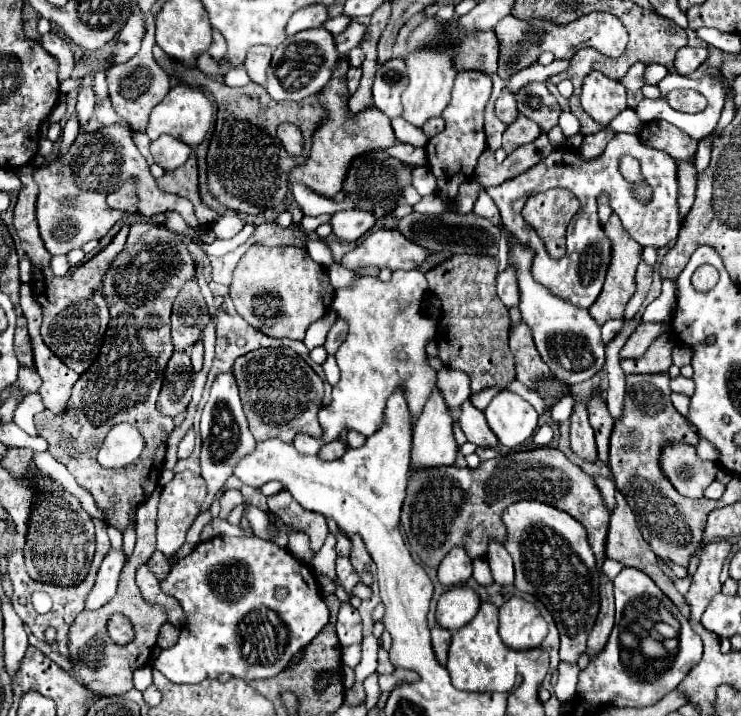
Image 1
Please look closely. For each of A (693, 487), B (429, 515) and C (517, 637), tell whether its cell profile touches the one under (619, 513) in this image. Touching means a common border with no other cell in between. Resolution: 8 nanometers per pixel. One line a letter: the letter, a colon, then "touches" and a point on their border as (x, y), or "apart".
A: apart
B: touches (607, 534)
C: apart

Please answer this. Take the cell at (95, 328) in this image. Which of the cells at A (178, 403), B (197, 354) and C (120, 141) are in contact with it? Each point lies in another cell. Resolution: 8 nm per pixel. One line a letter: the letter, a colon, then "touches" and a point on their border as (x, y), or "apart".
A: apart
B: apart
C: touches (35, 213)

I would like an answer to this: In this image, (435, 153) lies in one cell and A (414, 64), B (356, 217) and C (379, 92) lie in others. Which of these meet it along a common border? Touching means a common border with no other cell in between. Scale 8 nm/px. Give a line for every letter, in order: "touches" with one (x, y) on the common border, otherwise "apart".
A: touches (450, 94)
B: apart
C: apart

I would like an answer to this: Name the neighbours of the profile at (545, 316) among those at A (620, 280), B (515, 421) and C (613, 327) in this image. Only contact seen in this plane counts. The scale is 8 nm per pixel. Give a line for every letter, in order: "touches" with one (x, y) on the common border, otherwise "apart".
A: touches (593, 318)
B: apart
C: touches (601, 335)

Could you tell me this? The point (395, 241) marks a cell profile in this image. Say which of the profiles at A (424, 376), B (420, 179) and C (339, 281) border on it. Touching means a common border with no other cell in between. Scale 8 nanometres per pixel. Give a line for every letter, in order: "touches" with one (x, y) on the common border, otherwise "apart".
A: touches (405, 269)
B: apart
C: touches (348, 267)

